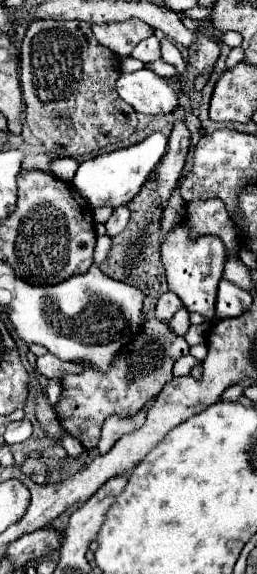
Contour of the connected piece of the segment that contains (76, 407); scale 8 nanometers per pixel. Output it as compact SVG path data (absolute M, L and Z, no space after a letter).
M148 317L144 331L122 349L108 373L98 373L92 367L86 367L80 375L66 375L62 379L64 389L54 405L54 411L64 431L78 439L84 449L94 449L98 445L104 419L108 415L136 415L162 391L168 381L172 381L172 365L182 355L188 355L186 339L174 335L168 323Z

